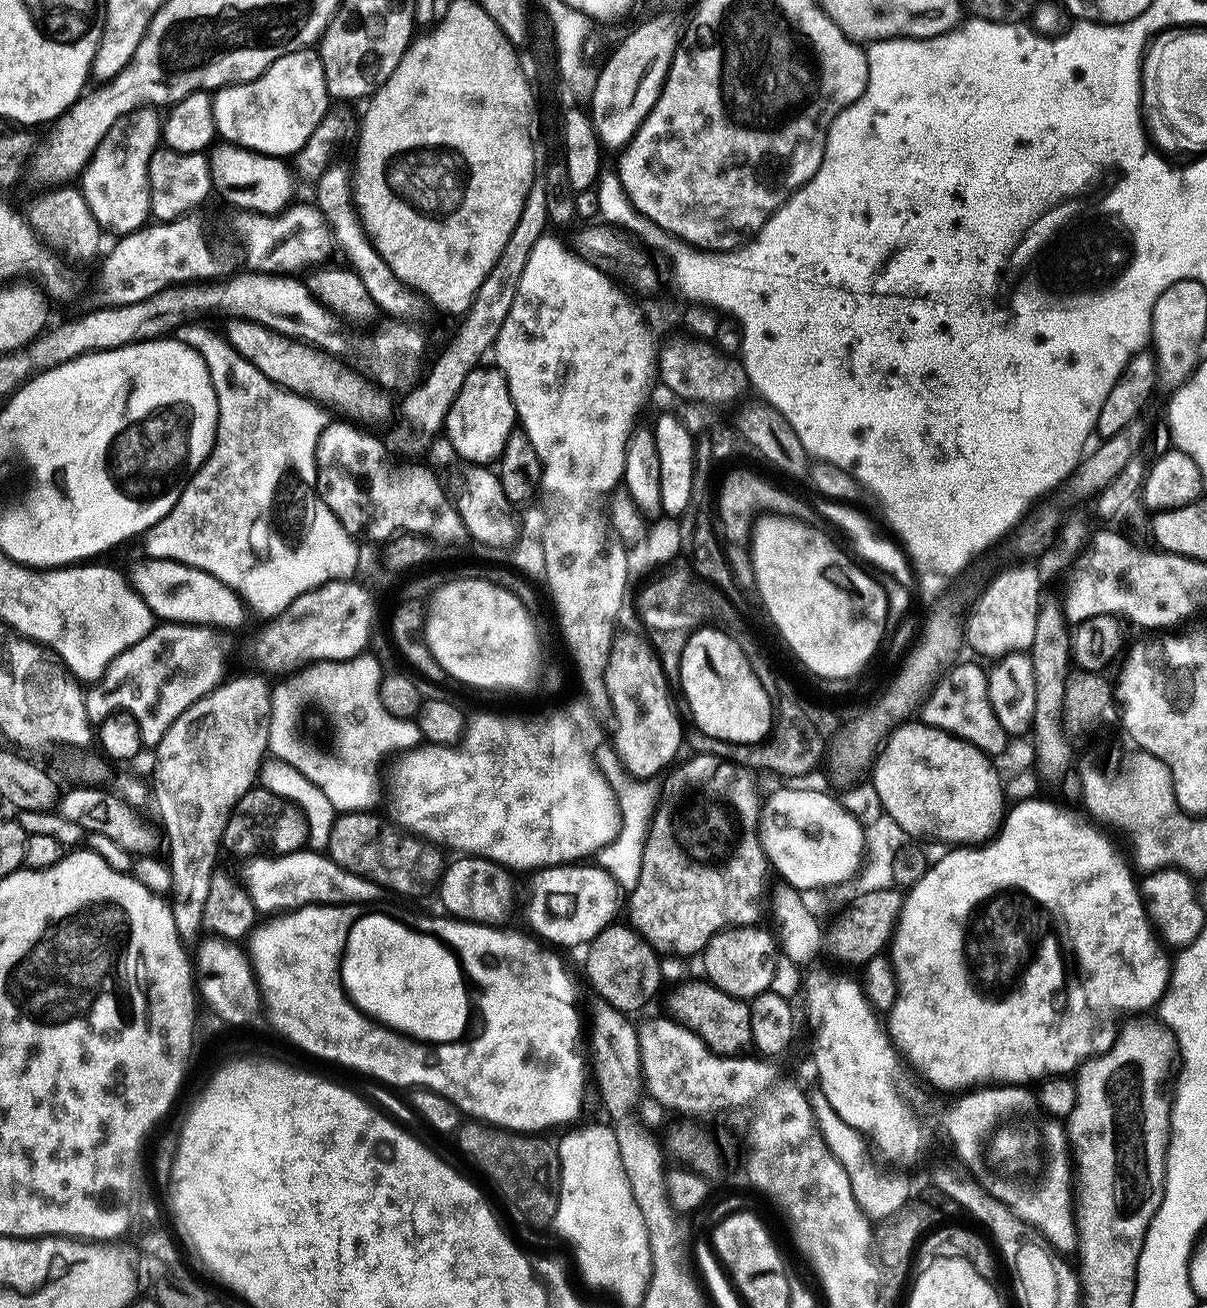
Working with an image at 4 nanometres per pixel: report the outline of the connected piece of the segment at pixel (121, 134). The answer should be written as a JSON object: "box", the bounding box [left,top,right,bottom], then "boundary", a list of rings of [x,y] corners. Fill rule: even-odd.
{"box":[78,114,162,234],"boundary":[[[122,114],[106,138],[98,142],[98,150],[88,160],[78,187],[90,206],[90,214],[100,223],[105,233],[125,234],[143,229],[150,220],[150,158],[156,153],[162,140],[162,120],[156,114],[149,114],[144,120],[132,120]]]}

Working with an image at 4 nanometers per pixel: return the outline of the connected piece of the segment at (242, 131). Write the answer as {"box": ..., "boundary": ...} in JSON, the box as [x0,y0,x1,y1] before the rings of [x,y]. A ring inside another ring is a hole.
{"box":[211,47,330,158],"boundary":[[[315,47],[299,48],[279,57],[260,75],[211,93],[216,131],[221,141],[237,144],[251,152],[281,158],[295,157],[306,146],[310,134],[330,111],[330,97]]]}

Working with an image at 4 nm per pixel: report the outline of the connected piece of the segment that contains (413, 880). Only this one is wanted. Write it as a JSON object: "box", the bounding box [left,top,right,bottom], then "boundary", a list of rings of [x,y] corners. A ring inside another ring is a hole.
{"box":[326,810,445,896],"boundary":[[[372,810],[339,813],[328,832],[326,855],[338,862],[342,870],[350,870],[350,874],[358,874],[389,893],[420,896],[431,888],[433,891],[444,875],[445,853],[437,845],[397,828],[383,815],[375,816],[374,813]]]}

